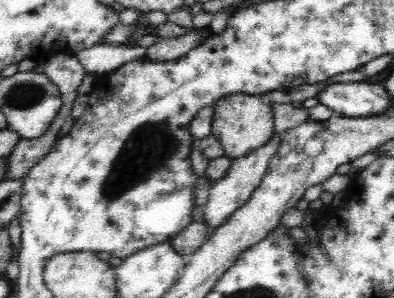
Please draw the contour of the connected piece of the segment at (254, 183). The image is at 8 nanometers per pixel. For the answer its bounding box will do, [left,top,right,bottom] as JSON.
[201,133,281,236]

